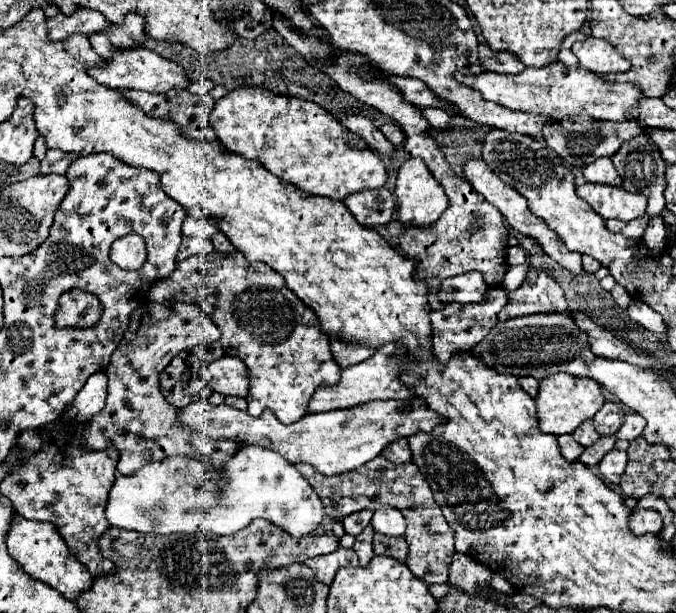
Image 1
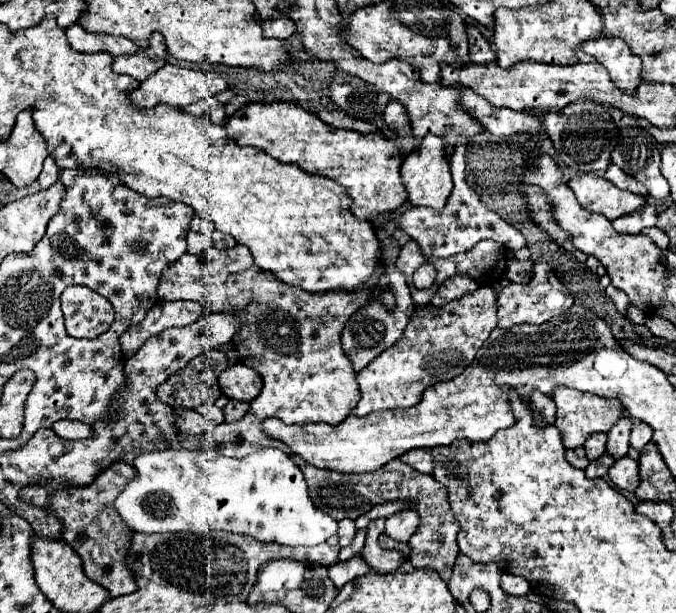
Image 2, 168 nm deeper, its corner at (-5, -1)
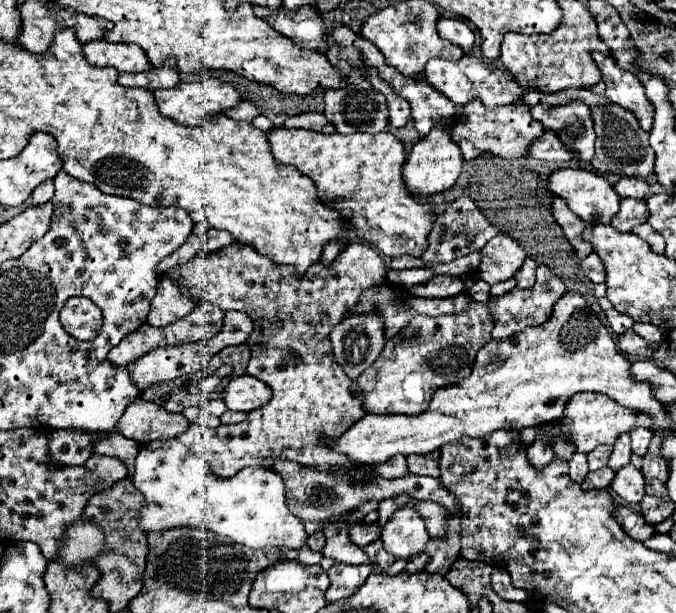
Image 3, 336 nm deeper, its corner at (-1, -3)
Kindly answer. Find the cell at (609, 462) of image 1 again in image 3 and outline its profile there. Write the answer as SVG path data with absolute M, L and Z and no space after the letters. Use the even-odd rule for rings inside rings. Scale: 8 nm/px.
M625 465L615 473L611 489L627 503L639 503L643 499L643 475L633 465Z

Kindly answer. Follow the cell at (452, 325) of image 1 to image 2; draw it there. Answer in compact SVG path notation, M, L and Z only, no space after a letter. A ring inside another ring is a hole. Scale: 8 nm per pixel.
M479 287L473 295L455 299L445 307L415 307L401 339L357 373L361 401L351 413L369 415L379 409L407 409L417 405L427 387L457 377L469 363L473 363L475 353L497 327L495 313L497 299L493 287Z

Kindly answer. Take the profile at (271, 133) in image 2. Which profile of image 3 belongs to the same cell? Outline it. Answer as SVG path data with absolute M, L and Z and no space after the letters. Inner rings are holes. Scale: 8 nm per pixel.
M273 127L267 131L267 139L271 145L271 153L277 165L291 165L299 173L313 179L317 187L317 197L321 201L329 201L335 209L341 209L353 227L357 229L357 235L377 245L385 255L389 257L401 257L401 255L413 255L419 257L427 249L427 235L433 223L433 209L415 197L409 197L405 193L405 185L401 181L401 161L405 161L405 149L403 143L391 135L391 133L353 133L353 135L339 135L339 133L317 133L309 129L287 129L287 127Z

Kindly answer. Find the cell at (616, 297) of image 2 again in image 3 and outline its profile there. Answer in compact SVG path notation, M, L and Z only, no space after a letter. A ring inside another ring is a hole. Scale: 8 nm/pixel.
M603 297L603 299L599 299L599 305L601 305L601 309L605 311L605 315L607 315L607 319L609 319L609 325L611 325L611 329L615 331L615 333L625 333L627 329L631 329L633 327L633 319L631 317L627 317L625 313L617 313L617 309L613 309L613 305L609 303L609 299L607 297Z

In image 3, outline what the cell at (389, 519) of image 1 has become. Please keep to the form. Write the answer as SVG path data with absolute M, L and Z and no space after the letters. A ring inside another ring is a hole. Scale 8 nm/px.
M407 505L391 515L381 531L381 539L385 549L389 549L389 553L393 553L397 559L409 559L425 549L429 533L421 521L421 515Z

